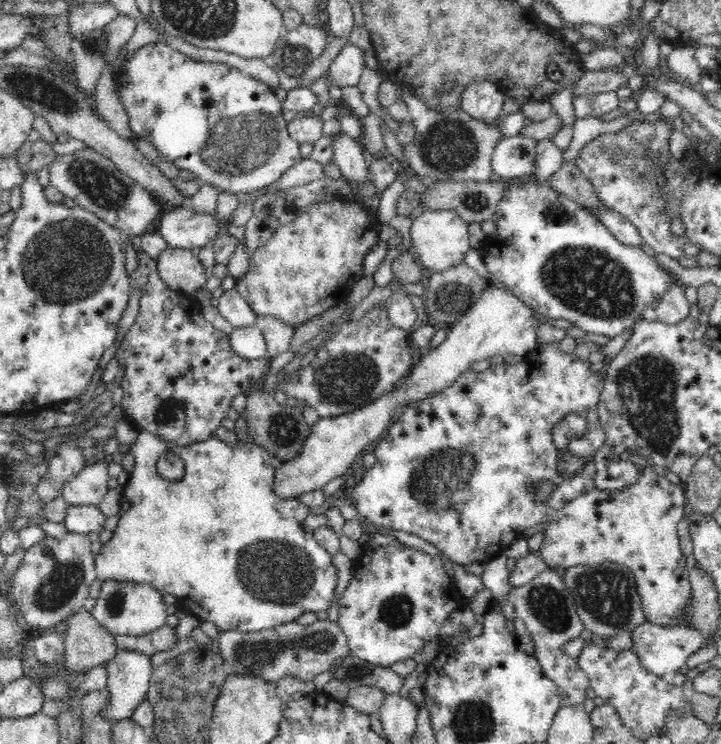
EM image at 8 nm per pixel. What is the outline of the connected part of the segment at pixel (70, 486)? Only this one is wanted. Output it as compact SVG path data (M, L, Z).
M105 458L87 465L76 477L64 482L61 486L61 494L71 505L99 505L109 490L108 485L106 485L110 478L108 467L109 463Z

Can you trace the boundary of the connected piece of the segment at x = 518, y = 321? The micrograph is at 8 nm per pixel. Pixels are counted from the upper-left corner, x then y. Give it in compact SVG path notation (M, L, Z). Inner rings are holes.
M489 285L480 298L452 323L444 342L428 354L422 354L414 362L412 370L408 370L406 378L392 385L388 392L380 394L380 398L354 412L331 417L319 416L309 425L308 436L303 440L297 455L275 469L271 490L279 500L300 499L304 494L320 490L325 484L341 478L366 446L382 438L386 423L399 410L422 403L451 388L461 375L472 369L475 362L507 355L524 358L536 350L536 330L540 326L540 318L542 316L534 309L528 308L505 288Z

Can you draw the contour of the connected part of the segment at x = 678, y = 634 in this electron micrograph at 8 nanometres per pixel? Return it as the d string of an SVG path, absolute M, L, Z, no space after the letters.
M648 622L632 630L632 639L636 645L636 653L642 665L663 678L671 678L678 672L684 671L684 666L692 654L700 652L704 636L700 630L686 625L656 625Z

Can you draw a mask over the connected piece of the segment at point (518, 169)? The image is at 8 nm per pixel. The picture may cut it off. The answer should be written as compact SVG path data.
M526 136L504 137L494 150L491 160L493 172L509 179L534 173L537 142L538 140Z

